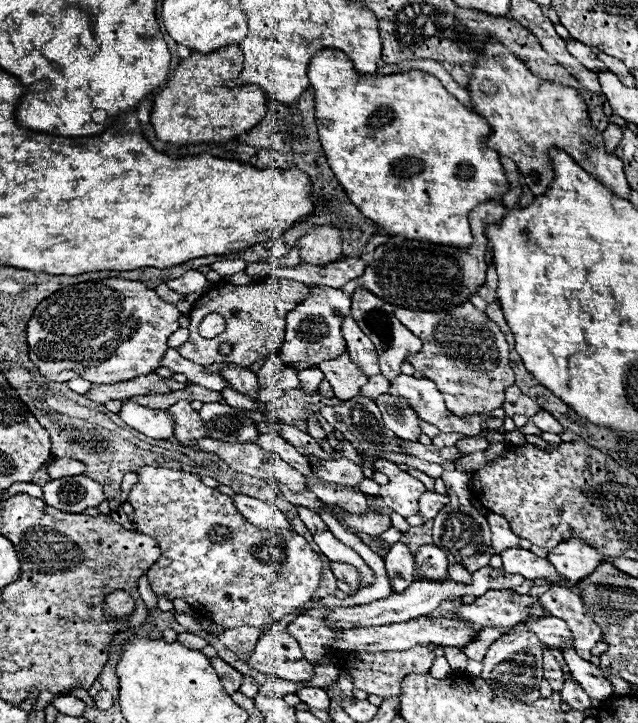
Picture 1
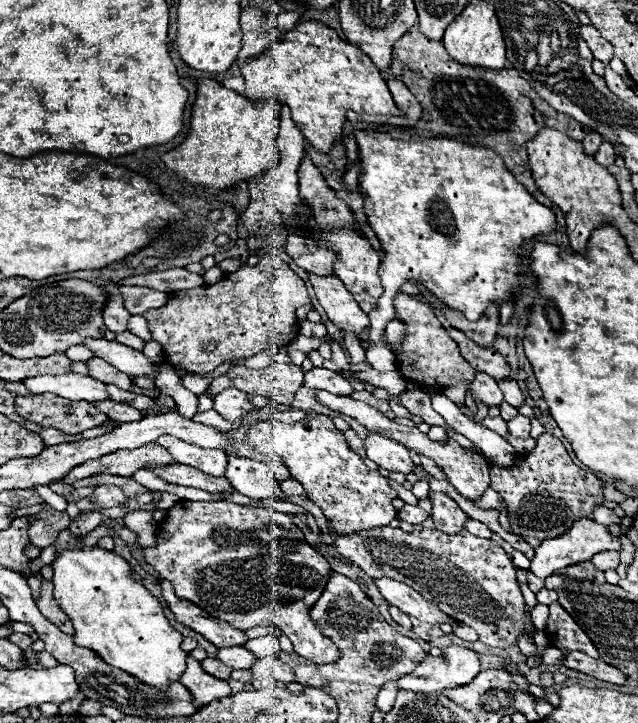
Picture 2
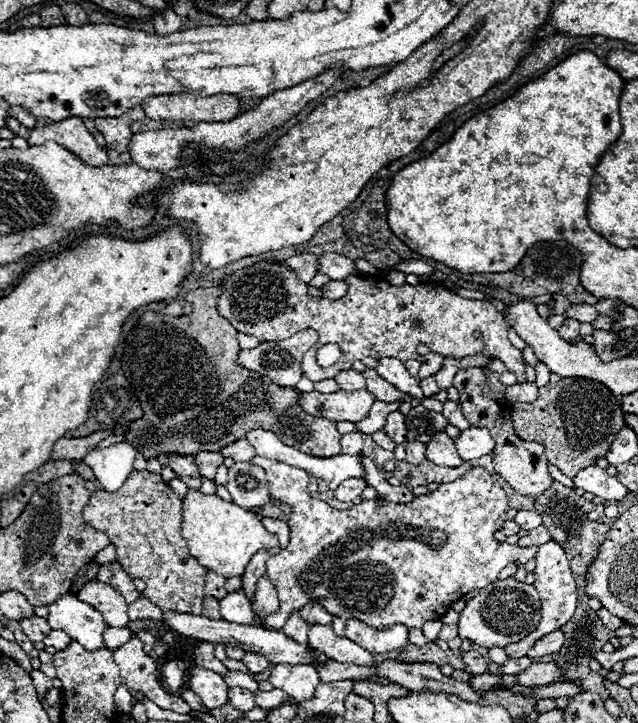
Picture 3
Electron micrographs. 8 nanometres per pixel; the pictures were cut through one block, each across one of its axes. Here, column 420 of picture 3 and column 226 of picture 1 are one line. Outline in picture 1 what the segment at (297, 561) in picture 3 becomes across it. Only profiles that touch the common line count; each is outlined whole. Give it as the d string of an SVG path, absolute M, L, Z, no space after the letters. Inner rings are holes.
M142 466L136 474L138 482L128 496L134 508L132 520L140 532L156 538L162 550L158 562L146 574L156 596L166 596L170 602L182 598L198 616L224 624L226 628L266 626L306 606L314 598L322 576L322 562L300 534L290 530L258 530L236 510L230 496L204 486L196 474L154 466Z

